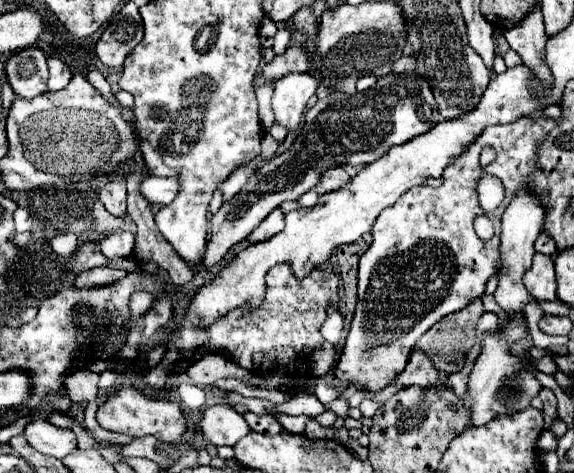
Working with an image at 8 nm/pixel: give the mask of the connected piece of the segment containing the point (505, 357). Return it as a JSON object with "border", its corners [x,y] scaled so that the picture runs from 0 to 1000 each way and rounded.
{"border":[[[897,664],[897,672],[883,685],[883,693],[876,698],[876,710],[848,710],[841,719],[841,740],[834,748],[834,757],[828,761],[828,774],[817,791],[817,816],[807,841],[810,863],[821,871],[821,896],[824,901],[841,901],[852,888],[859,888],[862,879],[873,875],[890,875],[894,867],[911,867],[922,863],[925,841],[936,837],[943,812],[932,803],[932,778],[922,782],[915,774],[915,757],[897,757],[887,744],[887,727],[894,727],[897,719],[904,719],[915,706],[918,689],[915,689],[915,672]]]}

